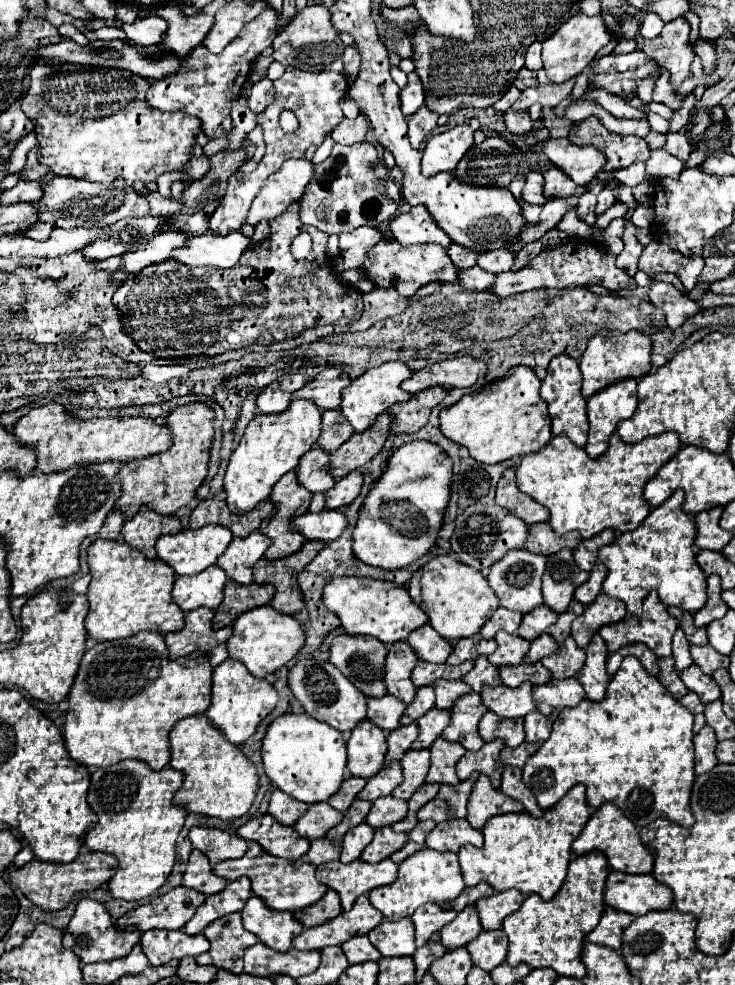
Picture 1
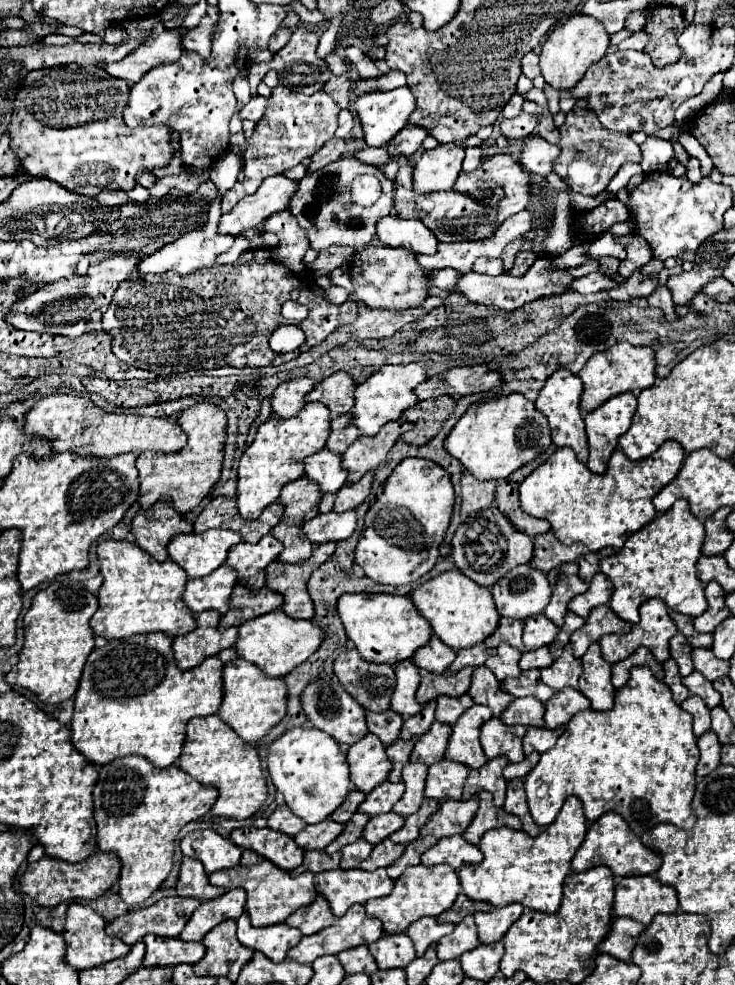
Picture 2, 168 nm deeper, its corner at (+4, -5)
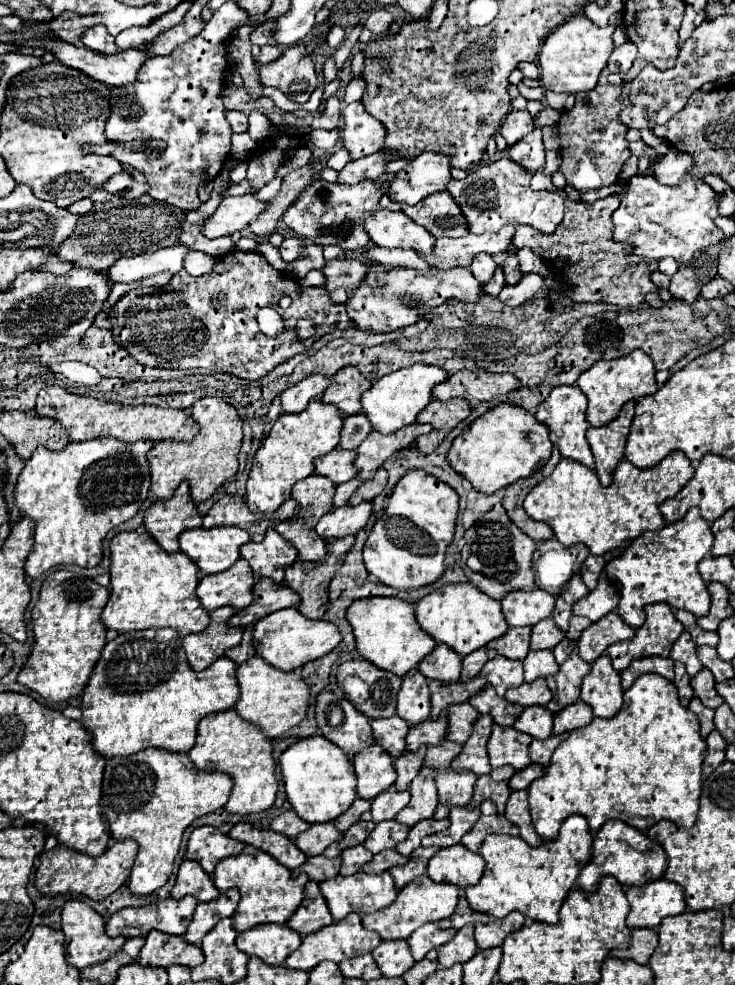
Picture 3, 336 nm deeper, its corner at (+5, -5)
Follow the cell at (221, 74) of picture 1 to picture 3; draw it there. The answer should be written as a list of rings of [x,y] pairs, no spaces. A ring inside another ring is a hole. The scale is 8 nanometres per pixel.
[[[228,1],[212,15],[212,19],[206,23],[200,35],[186,41],[184,45],[178,45],[170,55],[148,59],[140,67],[136,81],[128,85],[126,89],[112,87],[110,117],[106,121],[106,131],[104,131],[110,143],[104,149],[96,149],[94,153],[116,157],[120,163],[130,165],[138,169],[140,173],[144,173],[146,185],[148,185],[146,195],[150,195],[154,201],[170,203],[174,207],[184,209],[186,213],[198,209],[200,207],[200,199],[196,193],[198,185],[214,179],[222,171],[224,163],[228,161],[232,129],[226,121],[224,105],[222,105],[222,89],[226,85],[224,75],[228,69],[224,41],[230,37],[234,27],[238,27],[240,23],[248,23],[248,13],[244,13],[238,5],[234,5],[234,1]],[[152,139],[166,141],[168,147],[160,155],[146,155],[144,145]]]

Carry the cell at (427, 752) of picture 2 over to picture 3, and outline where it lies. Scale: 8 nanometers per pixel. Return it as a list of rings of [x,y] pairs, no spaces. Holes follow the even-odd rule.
[[[444,739],[440,745],[434,745],[434,747],[428,747],[426,751],[426,761],[424,765],[428,769],[436,769],[436,771],[448,771],[450,769],[450,763],[452,763],[452,757],[460,755],[460,745]]]

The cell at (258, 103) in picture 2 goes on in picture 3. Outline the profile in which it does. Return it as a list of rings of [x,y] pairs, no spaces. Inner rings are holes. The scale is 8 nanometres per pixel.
[[[230,111],[226,119],[228,119],[234,133],[244,133],[248,129],[248,115],[244,115],[240,111]]]

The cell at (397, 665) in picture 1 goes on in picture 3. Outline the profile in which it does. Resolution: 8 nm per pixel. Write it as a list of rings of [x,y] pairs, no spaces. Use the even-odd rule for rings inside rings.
[[[412,669],[404,675],[396,713],[410,725],[418,725],[430,717],[428,679],[418,669]]]

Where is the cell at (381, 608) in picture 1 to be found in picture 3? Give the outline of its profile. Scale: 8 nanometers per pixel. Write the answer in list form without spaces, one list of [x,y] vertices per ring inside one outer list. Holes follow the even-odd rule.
[[[394,597],[358,599],[350,605],[346,617],[354,629],[356,649],[360,657],[382,671],[396,673],[398,677],[404,677],[408,669],[414,669],[436,647],[436,641],[432,641],[432,637],[420,629],[414,617],[414,605],[408,601]]]

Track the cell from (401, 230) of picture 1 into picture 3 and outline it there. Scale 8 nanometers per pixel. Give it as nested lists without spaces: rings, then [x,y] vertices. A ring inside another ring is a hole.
[[[378,207],[372,217],[368,217],[366,229],[372,243],[376,243],[378,247],[414,249],[422,255],[432,253],[432,245],[436,241],[424,227],[416,225],[404,213],[382,207]]]

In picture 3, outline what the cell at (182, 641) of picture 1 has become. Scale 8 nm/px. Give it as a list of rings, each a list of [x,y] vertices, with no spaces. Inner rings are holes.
[[[220,607],[212,611],[210,625],[202,633],[192,633],[182,639],[184,651],[188,655],[188,663],[192,669],[202,671],[212,665],[224,651],[240,645],[242,627],[228,627],[228,619],[236,613],[232,607]]]

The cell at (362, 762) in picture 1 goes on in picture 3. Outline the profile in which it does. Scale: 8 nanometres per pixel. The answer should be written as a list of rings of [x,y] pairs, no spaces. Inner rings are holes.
[[[372,745],[358,753],[354,757],[354,769],[358,775],[358,795],[368,801],[388,791],[388,787],[396,781],[394,759],[388,757],[380,745]]]

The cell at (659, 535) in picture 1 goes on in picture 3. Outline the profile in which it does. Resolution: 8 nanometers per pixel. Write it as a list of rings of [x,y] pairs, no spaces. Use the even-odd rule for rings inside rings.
[[[692,507],[682,521],[666,525],[660,531],[640,535],[620,557],[612,559],[604,571],[608,581],[612,581],[620,593],[618,615],[624,619],[624,623],[638,629],[646,619],[644,607],[660,601],[674,609],[686,609],[696,617],[704,617],[710,609],[710,593],[708,585],[698,573],[698,561],[710,553],[712,543],[714,537],[710,523],[702,519],[700,509]]]

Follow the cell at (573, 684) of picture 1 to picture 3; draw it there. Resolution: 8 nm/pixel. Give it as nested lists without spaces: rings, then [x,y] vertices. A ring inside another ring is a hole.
[[[582,701],[568,705],[560,713],[554,715],[554,733],[568,733],[572,729],[580,729],[582,725],[588,725],[594,719],[590,705],[584,705]]]

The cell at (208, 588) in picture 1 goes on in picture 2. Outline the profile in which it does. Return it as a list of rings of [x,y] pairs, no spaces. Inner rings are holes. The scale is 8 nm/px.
[[[221,565],[203,579],[189,579],[183,591],[185,607],[197,615],[207,609],[215,609],[221,615],[229,611],[231,589],[237,583],[237,573],[229,565]]]

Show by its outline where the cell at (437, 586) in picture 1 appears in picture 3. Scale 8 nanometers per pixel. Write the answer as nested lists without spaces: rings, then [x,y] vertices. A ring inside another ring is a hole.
[[[472,583],[446,585],[420,599],[416,603],[416,621],[436,643],[448,645],[450,649],[460,653],[460,657],[466,657],[468,653],[484,647],[492,639],[502,637],[508,631],[508,623],[504,621],[500,601],[488,597]]]

